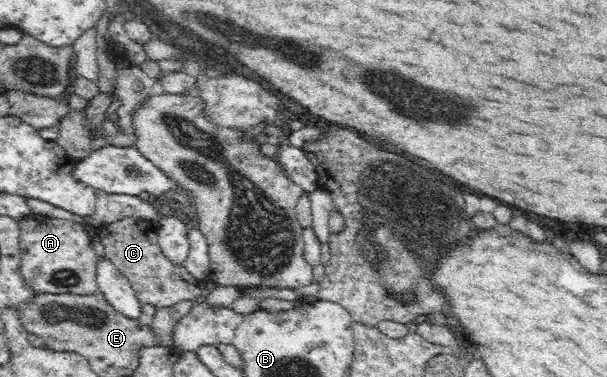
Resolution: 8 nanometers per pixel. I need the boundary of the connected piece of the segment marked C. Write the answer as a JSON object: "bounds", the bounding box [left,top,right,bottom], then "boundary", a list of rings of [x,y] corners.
{"bounds":[97,218,204,309],"boundary":[[[126,218],[116,224],[98,227],[97,231],[108,232],[99,234],[104,238],[107,258],[124,276],[128,276],[131,287],[136,290],[135,295],[143,304],[154,305],[160,309],[183,301],[192,302],[202,293],[204,283],[200,279],[195,279],[184,265],[170,261],[169,257],[164,258],[159,242],[156,242],[158,228],[159,220]]]}

